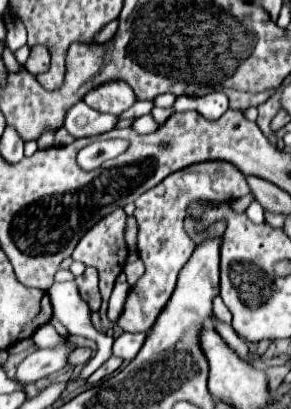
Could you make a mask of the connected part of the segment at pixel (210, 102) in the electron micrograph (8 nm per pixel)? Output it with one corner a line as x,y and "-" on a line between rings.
221,91
201,97
177,97
173,106
175,112
197,111
205,119
219,119
227,111
227,95

